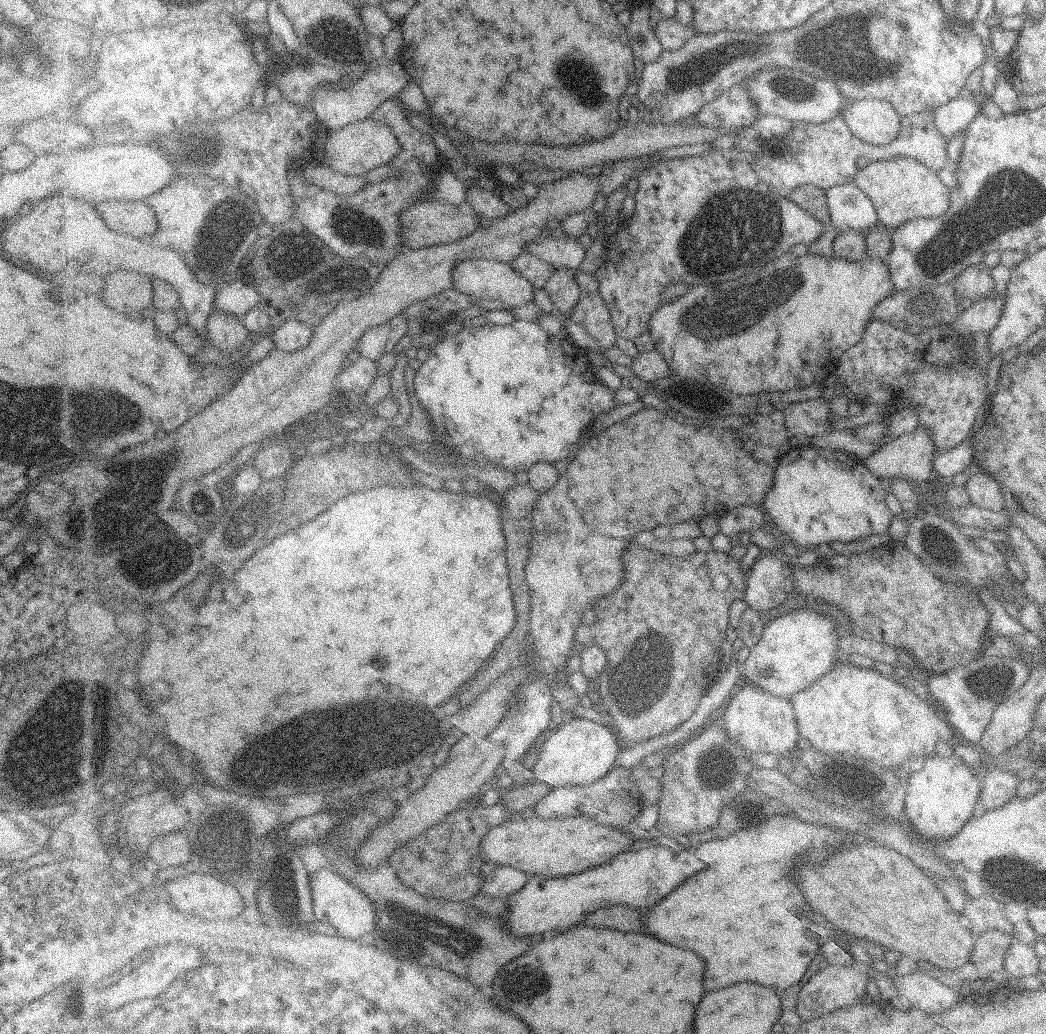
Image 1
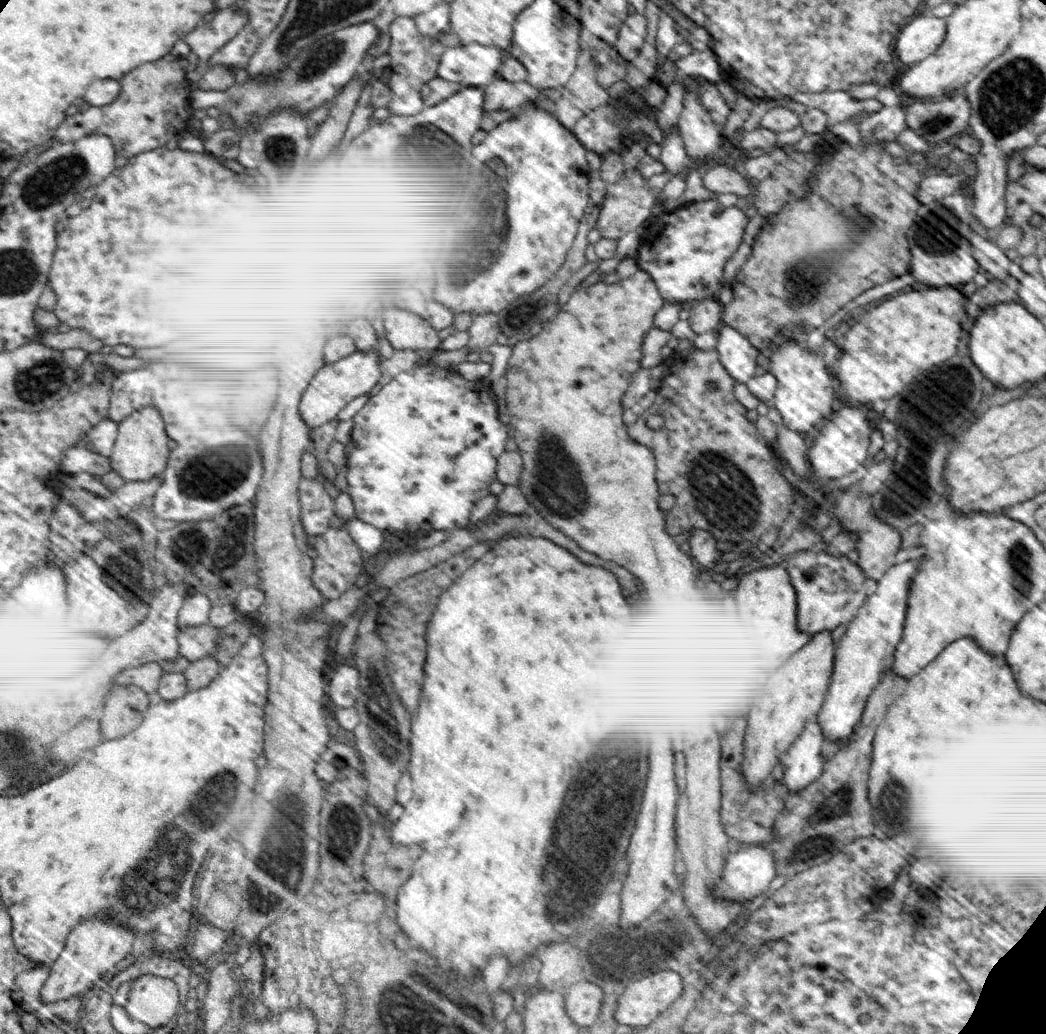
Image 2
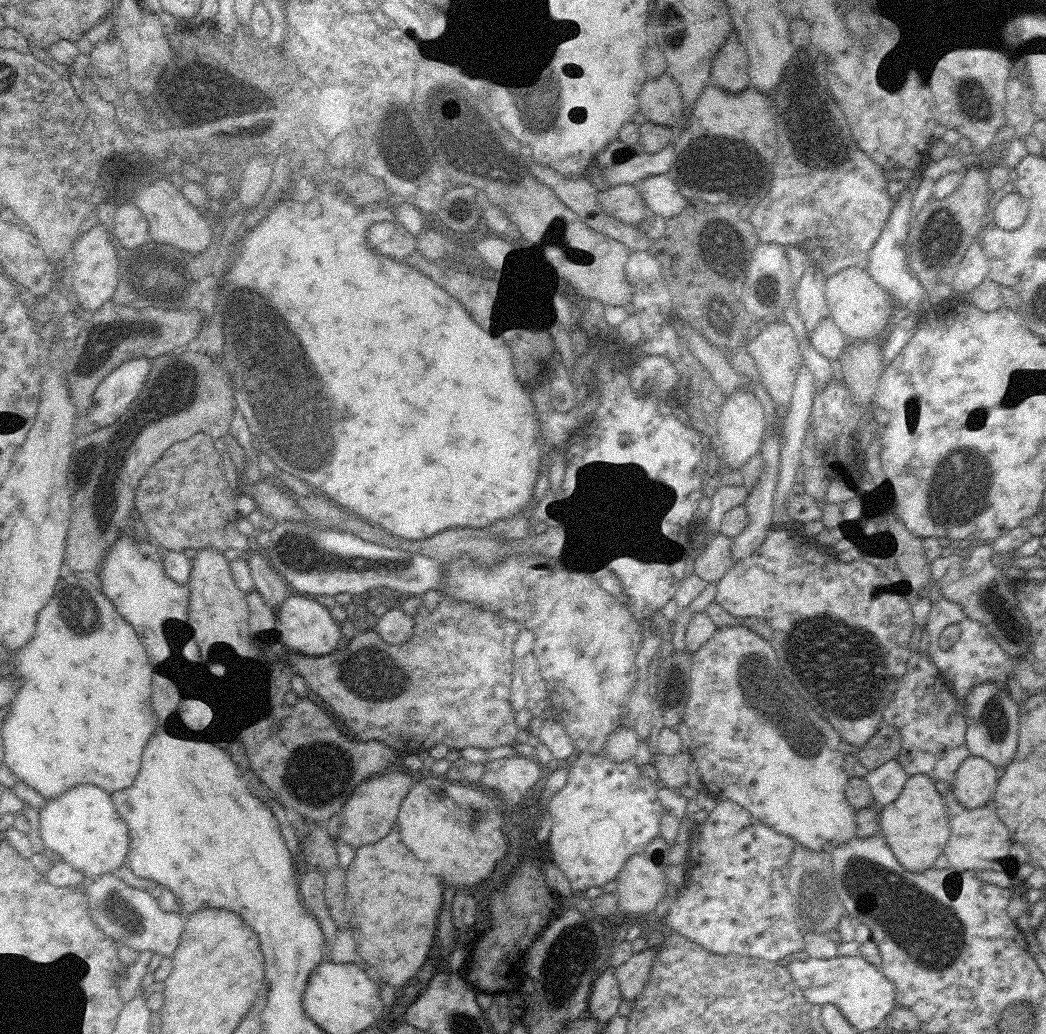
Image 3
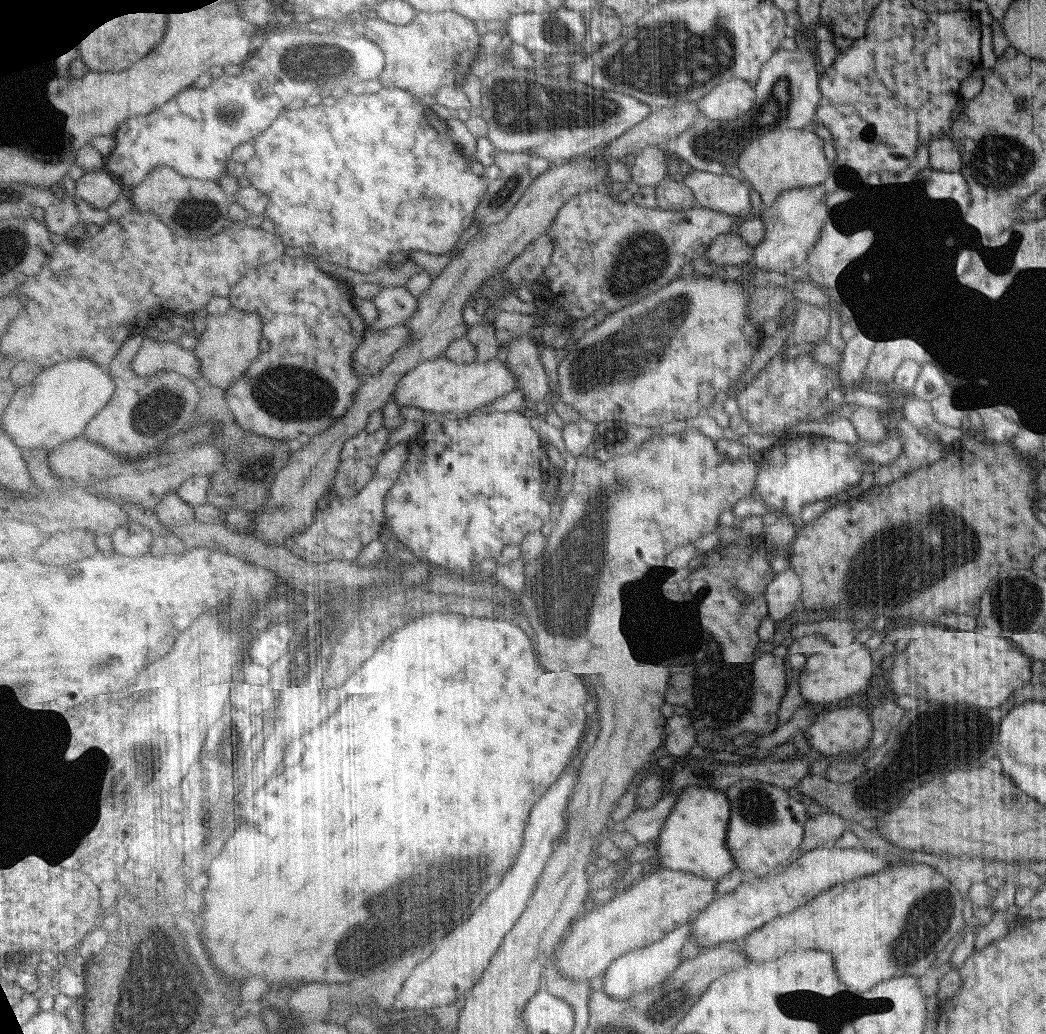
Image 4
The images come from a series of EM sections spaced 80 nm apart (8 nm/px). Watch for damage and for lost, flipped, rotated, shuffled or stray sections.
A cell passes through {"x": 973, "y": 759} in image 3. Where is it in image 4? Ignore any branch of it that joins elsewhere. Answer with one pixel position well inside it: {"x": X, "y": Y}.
{"x": 729, "y": 100}

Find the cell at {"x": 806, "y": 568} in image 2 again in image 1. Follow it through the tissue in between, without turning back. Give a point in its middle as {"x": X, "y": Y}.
{"x": 617, "y": 797}

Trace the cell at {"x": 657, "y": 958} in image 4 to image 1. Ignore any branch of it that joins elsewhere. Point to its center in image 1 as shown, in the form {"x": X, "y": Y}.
{"x": 504, "y": 881}

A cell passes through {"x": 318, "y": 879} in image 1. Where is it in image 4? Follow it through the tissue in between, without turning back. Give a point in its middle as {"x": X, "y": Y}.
{"x": 551, "y": 1021}

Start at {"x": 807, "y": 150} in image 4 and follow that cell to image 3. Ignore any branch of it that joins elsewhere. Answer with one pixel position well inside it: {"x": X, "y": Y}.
{"x": 915, "y": 826}

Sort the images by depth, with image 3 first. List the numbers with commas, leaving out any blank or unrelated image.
3, 1, 2, 4

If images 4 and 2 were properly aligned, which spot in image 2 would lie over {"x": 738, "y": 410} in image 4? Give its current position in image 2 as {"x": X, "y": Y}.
{"x": 601, "y": 232}

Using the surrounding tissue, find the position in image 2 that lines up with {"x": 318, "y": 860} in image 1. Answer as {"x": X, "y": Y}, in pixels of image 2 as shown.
{"x": 674, "y": 887}

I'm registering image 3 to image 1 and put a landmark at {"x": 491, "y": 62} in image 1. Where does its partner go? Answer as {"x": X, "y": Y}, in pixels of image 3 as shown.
{"x": 957, "y": 403}

